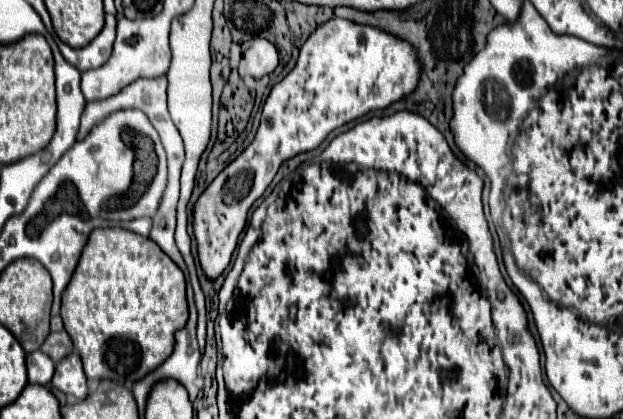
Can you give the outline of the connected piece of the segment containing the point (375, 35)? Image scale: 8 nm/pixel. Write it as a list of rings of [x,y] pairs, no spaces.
[[[341,18],[319,26],[303,44],[295,68],[279,84],[275,84],[271,94],[267,96],[255,140],[227,168],[221,170],[221,174],[207,186],[207,190],[193,206],[193,234],[197,240],[197,254],[203,274],[213,282],[229,266],[231,256],[237,248],[239,234],[245,228],[249,208],[257,198],[263,196],[283,160],[293,158],[299,152],[317,148],[329,132],[355,118],[361,118],[369,110],[387,108],[395,100],[407,96],[407,92],[415,88],[415,80],[419,80],[419,60],[415,60],[415,50],[405,40],[395,40],[395,36],[387,36],[387,32],[357,26]]]

